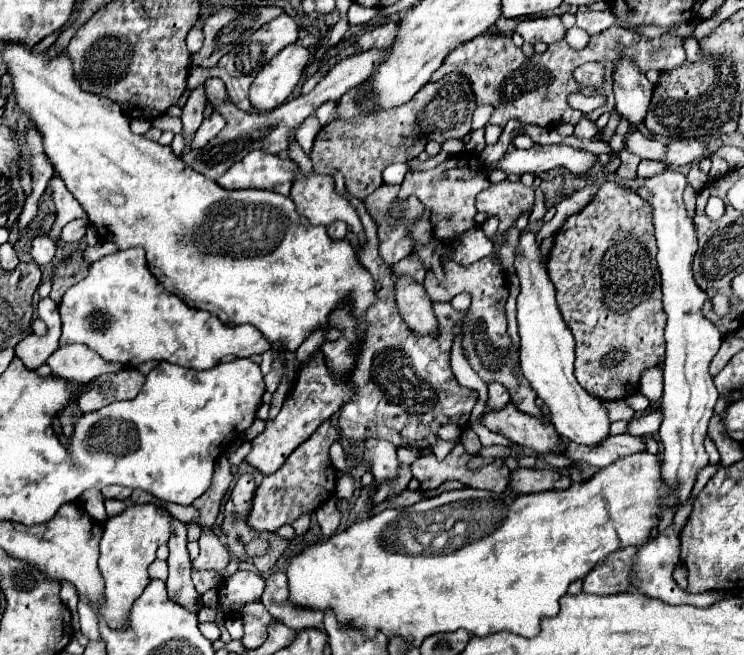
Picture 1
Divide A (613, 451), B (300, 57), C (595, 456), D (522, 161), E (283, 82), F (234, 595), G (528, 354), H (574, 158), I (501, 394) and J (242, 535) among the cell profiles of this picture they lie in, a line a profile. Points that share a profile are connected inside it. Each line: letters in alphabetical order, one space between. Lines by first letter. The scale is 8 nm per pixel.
A C
B E
D H
F
G
I
J

